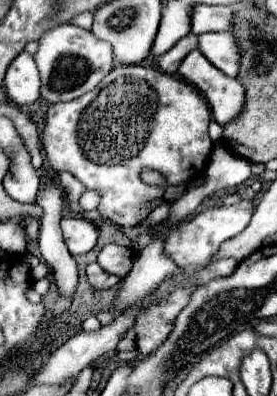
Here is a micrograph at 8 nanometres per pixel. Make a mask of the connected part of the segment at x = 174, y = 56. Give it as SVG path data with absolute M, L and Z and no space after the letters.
M188 34L184 36L178 44L174 44L174 48L170 48L166 54L158 56L158 68L166 74L174 74L178 64L184 60L184 56L196 48L196 36L194 34Z

